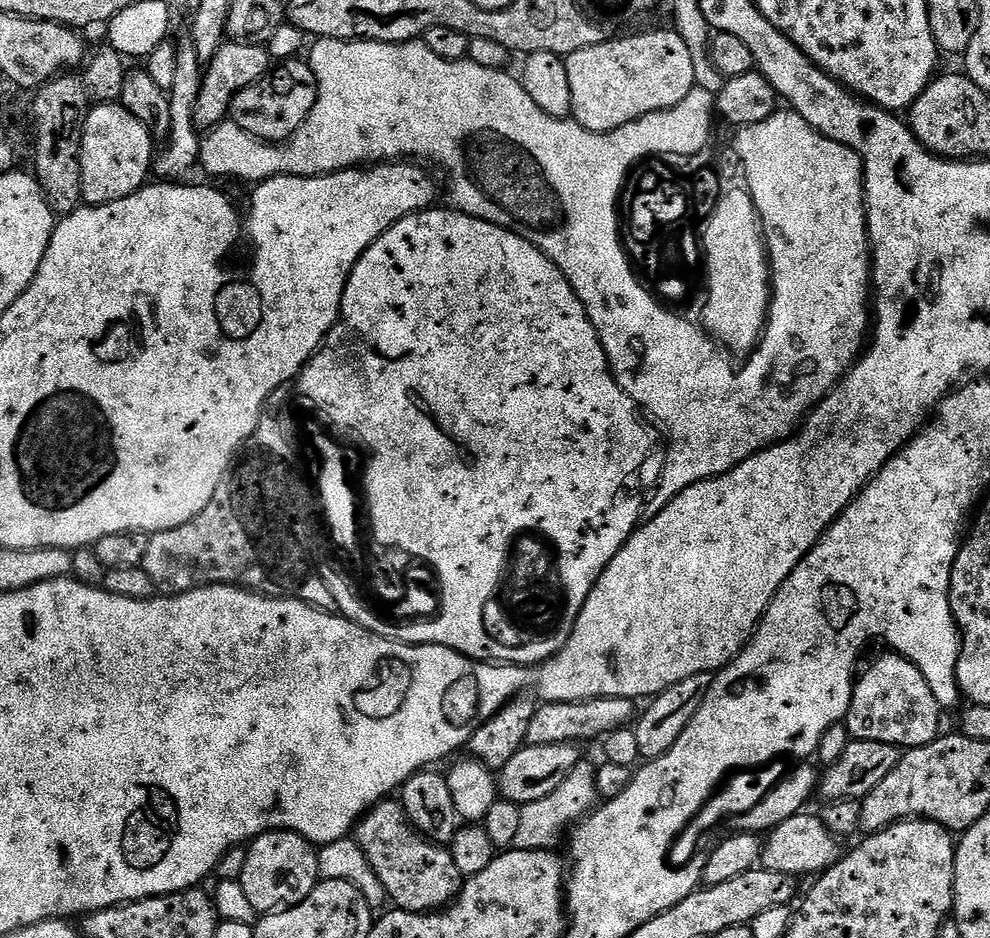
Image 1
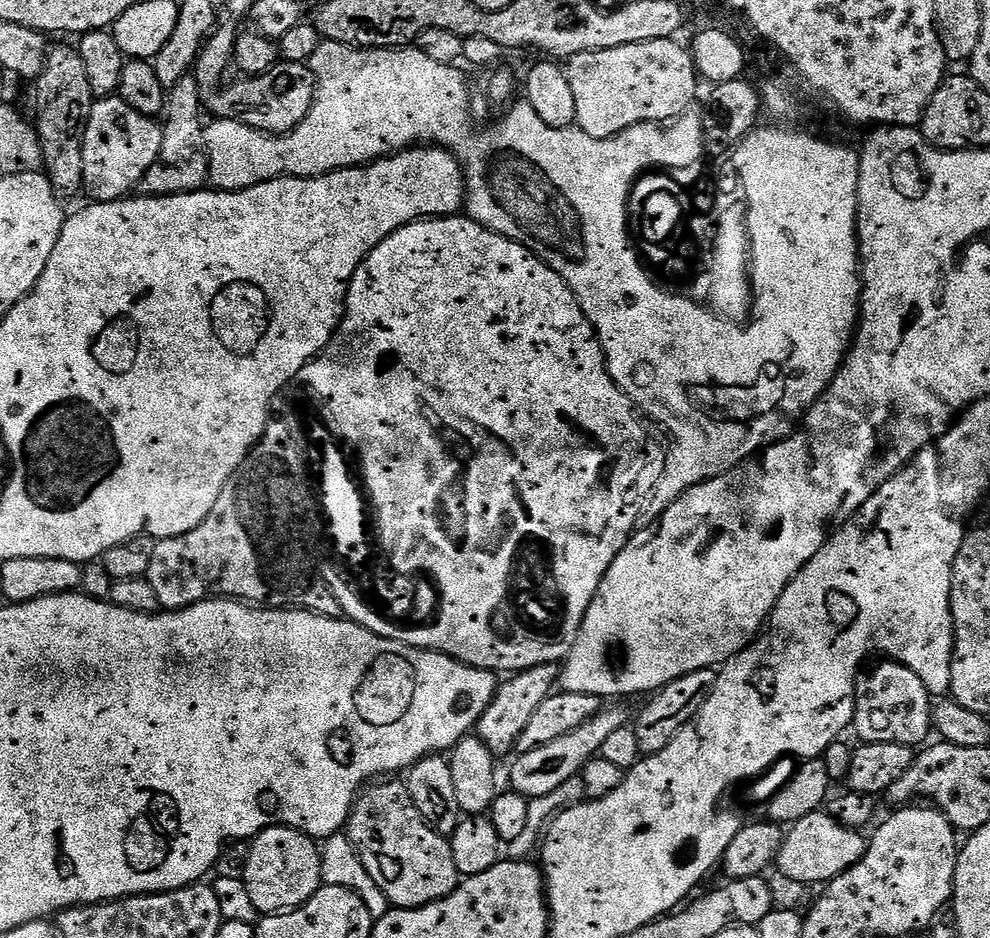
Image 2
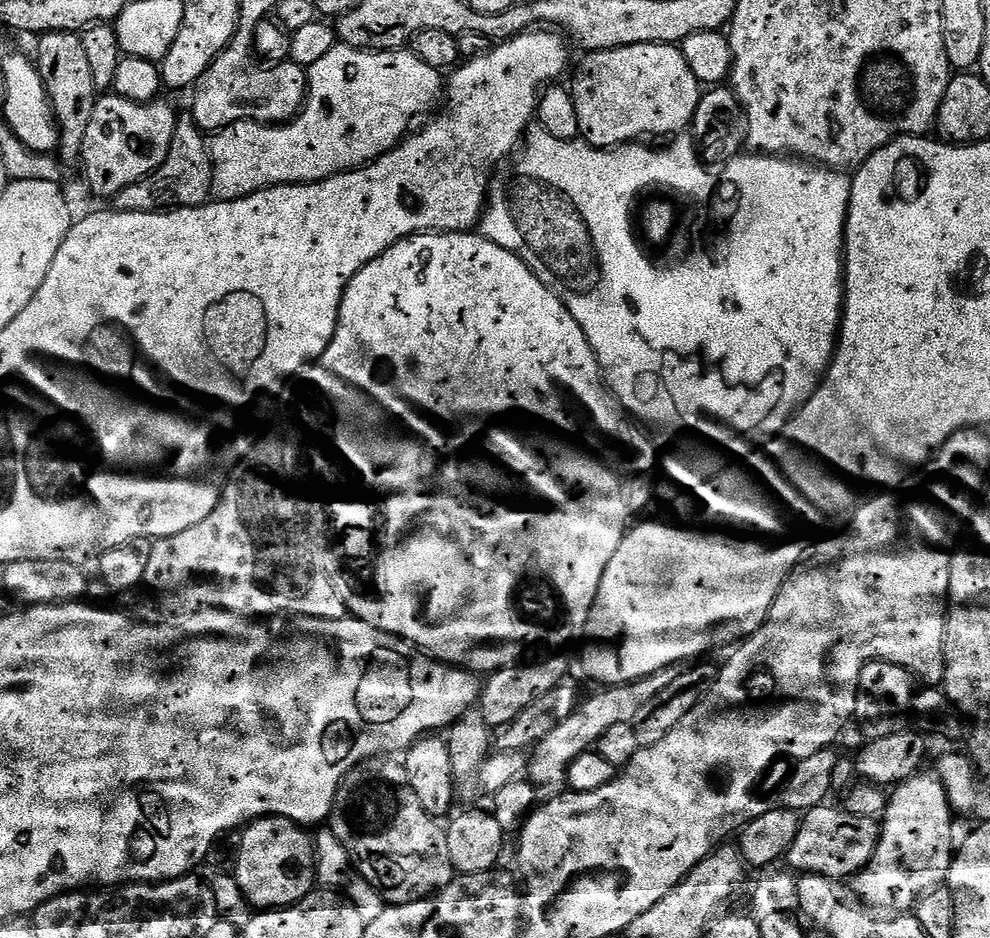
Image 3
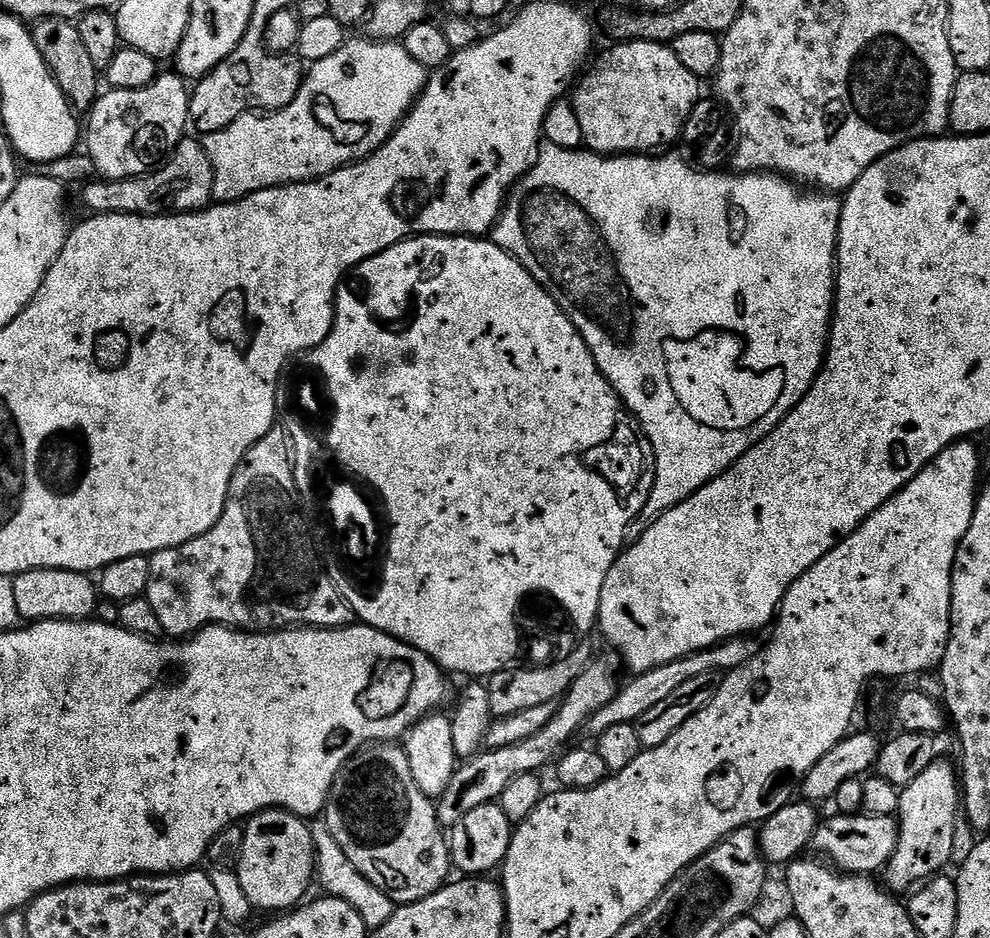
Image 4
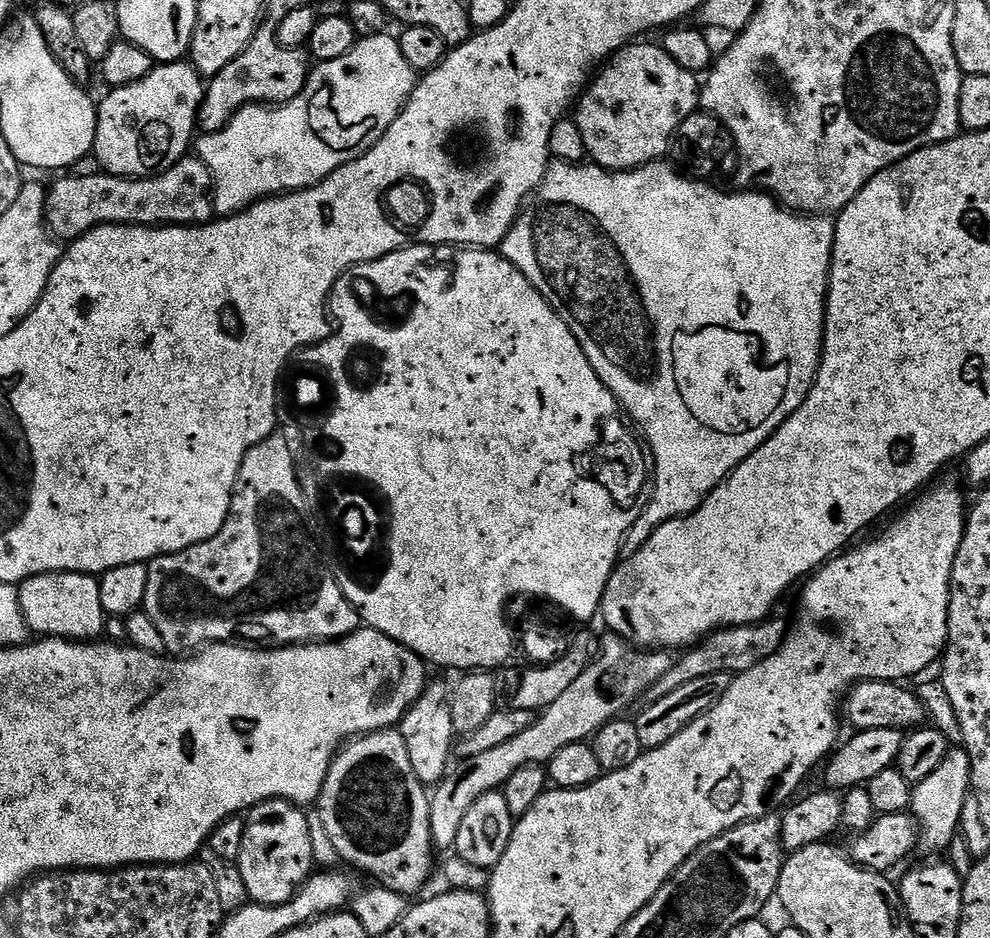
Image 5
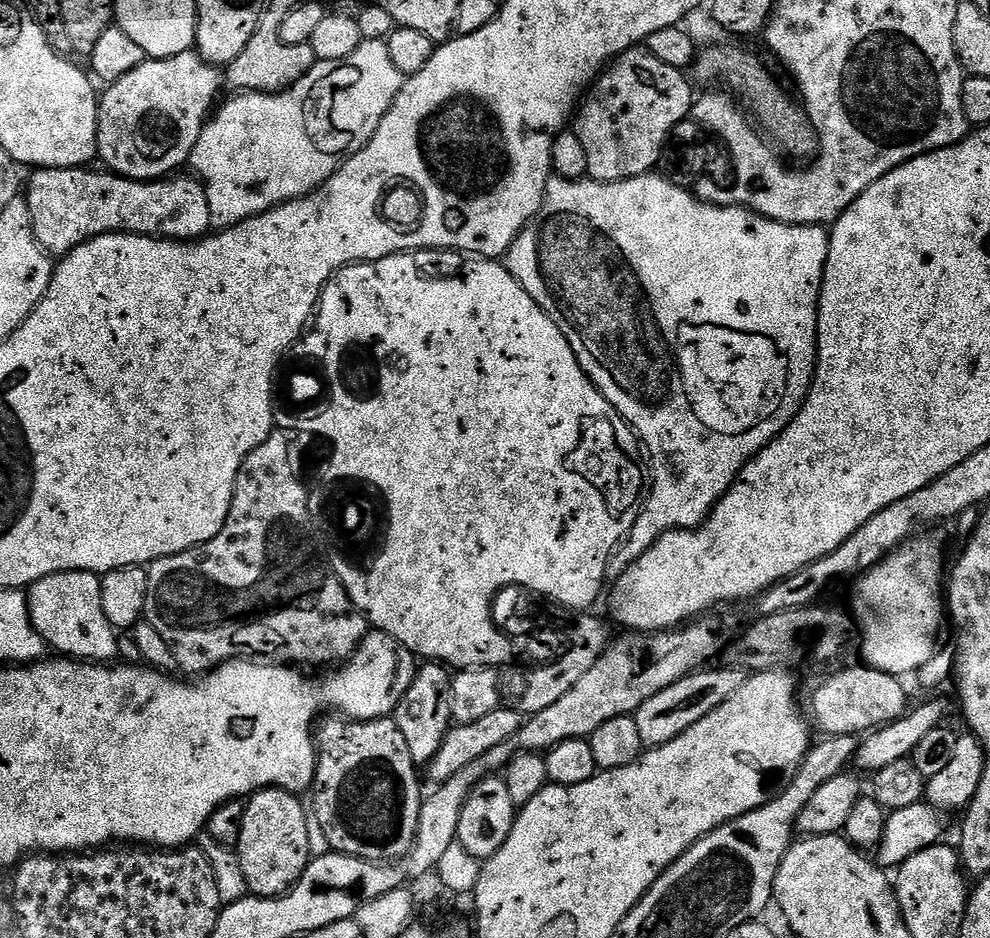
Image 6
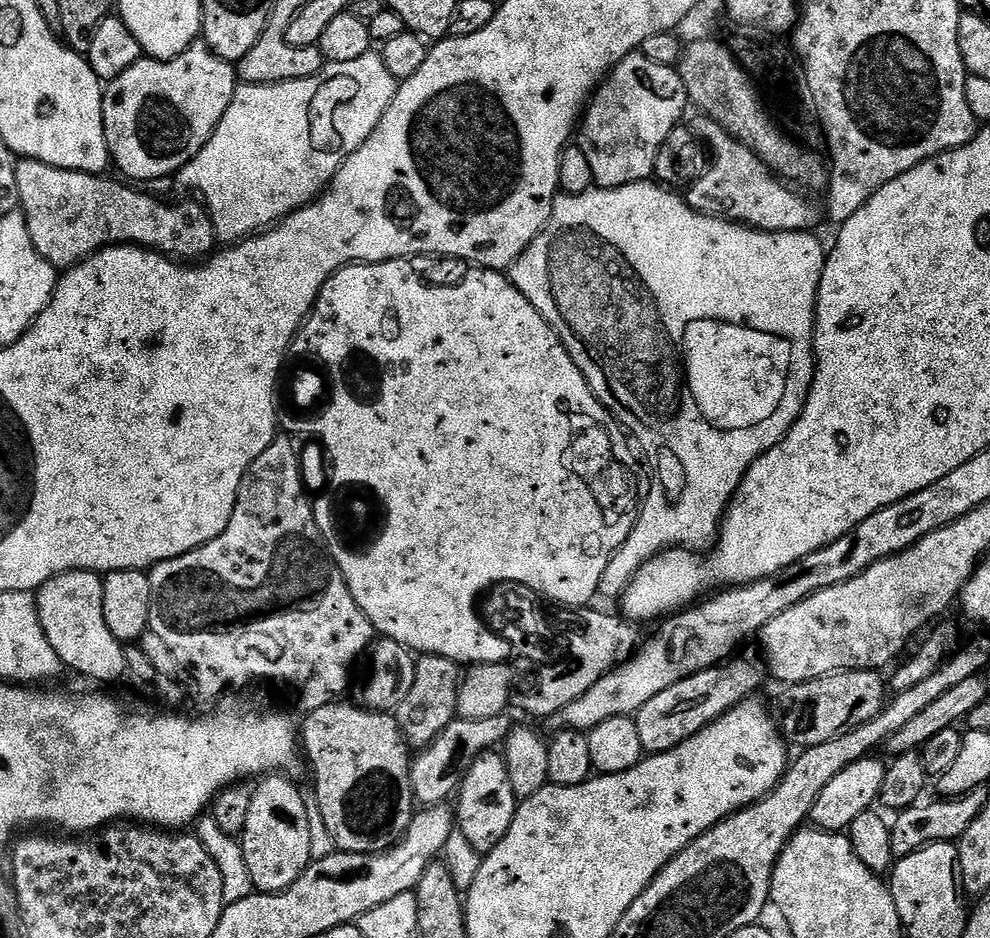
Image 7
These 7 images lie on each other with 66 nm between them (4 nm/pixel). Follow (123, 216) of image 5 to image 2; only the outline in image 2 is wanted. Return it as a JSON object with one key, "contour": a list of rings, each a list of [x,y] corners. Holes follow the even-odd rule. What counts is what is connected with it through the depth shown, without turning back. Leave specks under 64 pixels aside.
{"contour":[[[195,75],[182,77],[170,89],[166,96],[166,103],[162,113],[168,124],[163,125],[164,137],[162,150],[140,179],[139,191],[146,196],[177,196],[180,192],[198,192],[209,183],[208,179],[208,147],[204,130],[205,121],[200,121],[200,108],[202,112],[202,96],[199,92],[201,85]],[[197,84],[197,85],[196,85]]]}

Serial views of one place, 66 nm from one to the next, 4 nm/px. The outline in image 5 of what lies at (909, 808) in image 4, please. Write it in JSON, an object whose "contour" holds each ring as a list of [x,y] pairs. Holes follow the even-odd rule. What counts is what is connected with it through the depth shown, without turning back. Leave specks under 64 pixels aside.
{"contour":[[[952,746],[948,749],[942,766],[922,778],[912,789],[912,807],[910,815],[916,821],[918,829],[918,848],[924,851],[928,858],[936,858],[939,852],[944,852],[952,844],[952,839],[957,839],[962,818],[962,806],[968,797],[970,786],[970,758],[963,747]]]}

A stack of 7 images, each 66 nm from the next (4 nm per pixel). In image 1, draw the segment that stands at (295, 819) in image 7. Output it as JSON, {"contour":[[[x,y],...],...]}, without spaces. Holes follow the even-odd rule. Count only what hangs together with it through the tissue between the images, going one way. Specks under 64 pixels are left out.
{"contour":[[[263,832],[247,845],[247,850],[246,866],[239,883],[245,891],[247,901],[258,914],[271,914],[296,907],[310,895],[321,879],[317,849],[305,836],[299,836],[296,832]]]}

